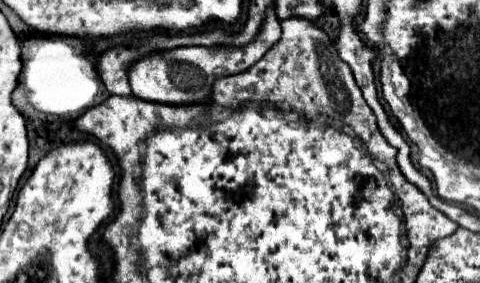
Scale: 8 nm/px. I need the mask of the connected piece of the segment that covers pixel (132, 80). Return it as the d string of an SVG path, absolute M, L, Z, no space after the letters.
M270 7L266 11L266 17L260 25L260 33L248 43L248 45L240 45L240 47L230 47L230 45L210 45L210 47L202 47L202 45L190 45L190 47L174 47L174 49L164 49L164 51L156 51L156 53L148 53L136 61L132 61L128 65L128 83L132 87L132 93L144 101L160 101L160 103L172 103L172 105L180 105L180 103L196 103L200 101L208 101L208 93L212 87L212 81L216 77L226 77L238 71L244 71L248 67L252 67L276 41L280 39L280 25L278 25L278 17L274 13L274 9Z

